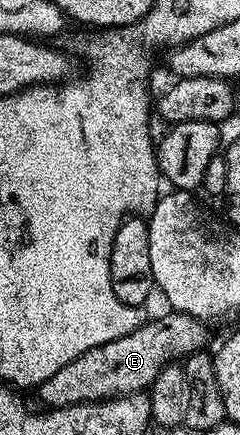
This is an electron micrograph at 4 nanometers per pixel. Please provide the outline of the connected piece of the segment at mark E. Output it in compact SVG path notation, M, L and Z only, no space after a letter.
M173 313L161 319L146 320L121 338L112 339L85 351L73 361L68 362L62 369L59 369L59 372L53 374L52 377L41 381L43 384L43 399L47 399L47 401L71 401L71 399L77 399L77 397L83 397L83 395L92 395L96 401L99 401L118 395L130 394L136 389L148 388L166 363L170 363L178 357L192 354L204 346L203 339L205 335L199 325L201 323L188 313L184 314L183 317L181 321L182 331L179 329L179 317Z

